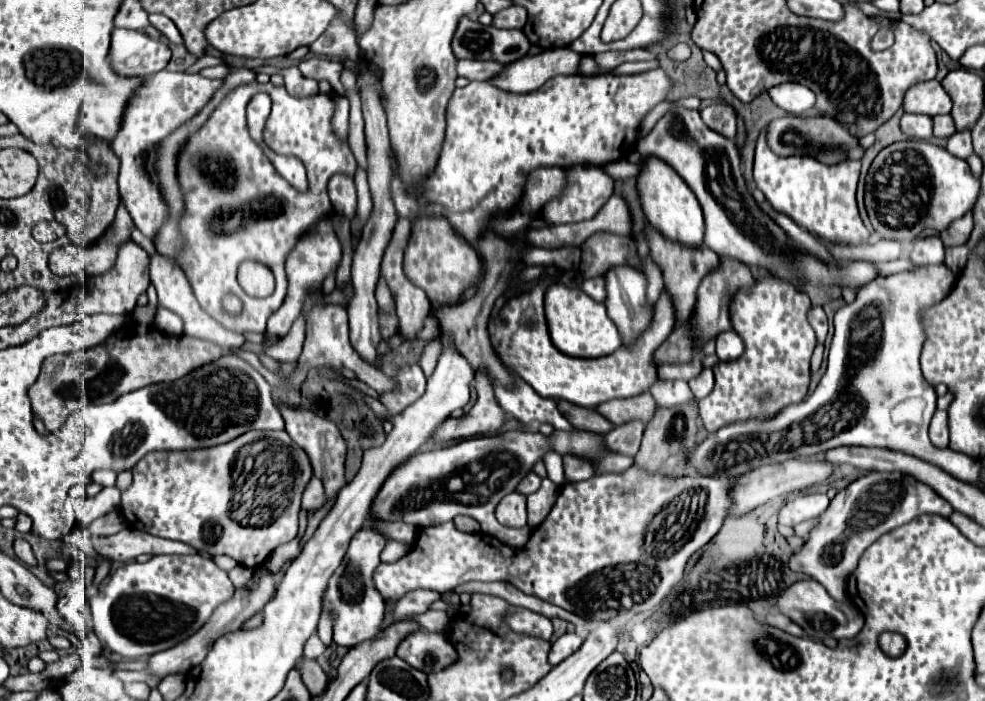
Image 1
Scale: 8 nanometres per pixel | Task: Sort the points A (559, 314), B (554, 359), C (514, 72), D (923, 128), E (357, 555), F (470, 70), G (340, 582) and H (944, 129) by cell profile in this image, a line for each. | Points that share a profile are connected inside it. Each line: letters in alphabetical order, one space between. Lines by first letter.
A
B
C
D
E G
F
H

